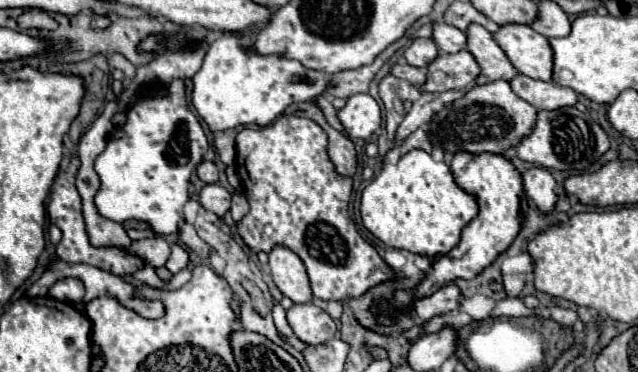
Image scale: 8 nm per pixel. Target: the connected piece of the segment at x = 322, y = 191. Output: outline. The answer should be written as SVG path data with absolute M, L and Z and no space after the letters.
M287 114L259 130L243 128L237 134L237 174L245 184L247 202L251 206L249 214L237 224L241 240L253 252L269 254L275 246L293 250L307 268L315 298L349 302L363 296L373 286L391 282L395 278L395 270L387 266L377 250L355 230L355 224L347 210L353 180L335 172L335 166L331 164L331 158L327 154L327 134L313 120Z

